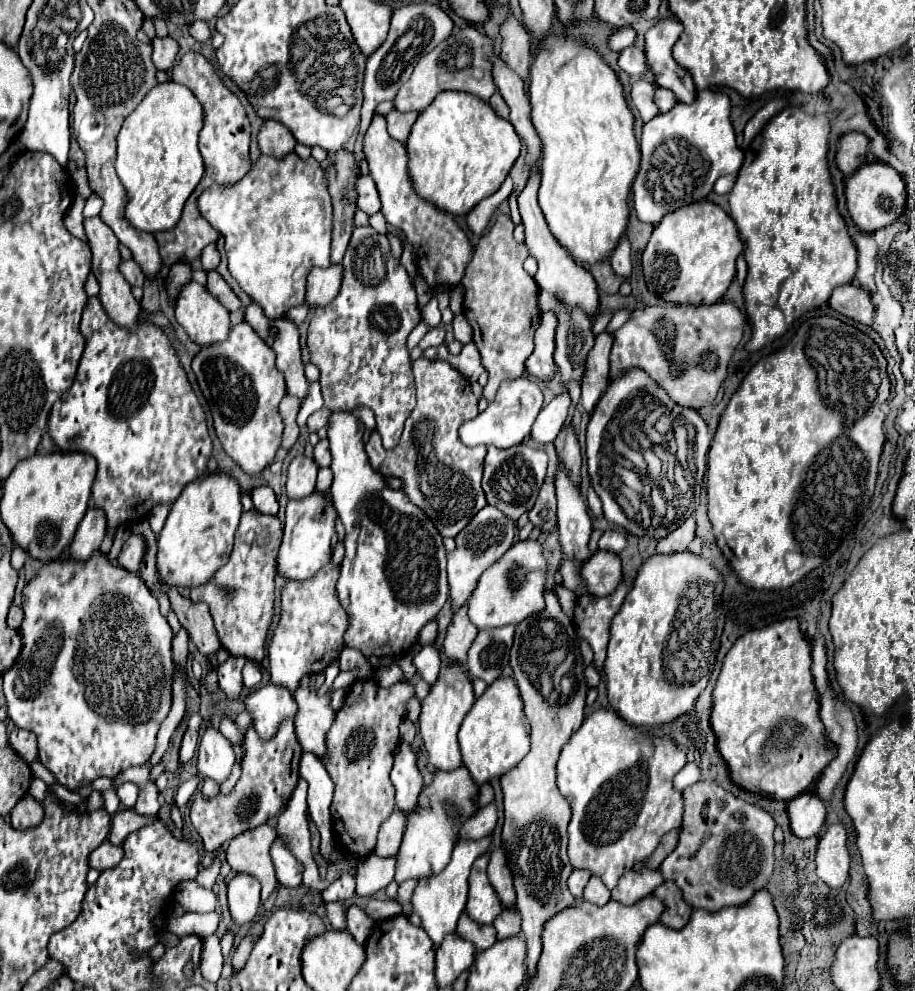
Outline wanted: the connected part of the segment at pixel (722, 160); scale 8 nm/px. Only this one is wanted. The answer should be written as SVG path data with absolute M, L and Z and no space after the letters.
M700 91L694 103L676 103L668 113L650 119L640 137L642 165L632 185L632 199L638 219L658 225L666 213L702 201L716 179L738 173L744 153L736 145L730 123L730 99L722 91Z

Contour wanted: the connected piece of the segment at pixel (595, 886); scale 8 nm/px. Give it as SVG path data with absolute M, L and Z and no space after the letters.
M590 877L588 885L584 887L584 897L590 901L590 903L606 903L610 901L610 891L606 889L606 885L598 879L598 877Z

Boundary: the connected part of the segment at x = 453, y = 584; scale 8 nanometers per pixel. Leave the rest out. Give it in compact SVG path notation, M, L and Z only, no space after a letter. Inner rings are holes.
M486 505L454 537L456 549L448 553L448 583L450 583L450 599L452 599L454 611L468 601L468 597L478 585L480 575L510 549L510 545L514 543L514 529L516 529L516 523L512 519L506 519L506 515L502 515L496 507Z

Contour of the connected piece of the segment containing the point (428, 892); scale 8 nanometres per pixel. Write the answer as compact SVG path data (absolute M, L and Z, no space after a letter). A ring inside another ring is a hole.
M484 837L480 841L460 841L460 843L456 843L450 865L442 873L432 875L428 879L422 879L418 883L418 887L414 889L414 897L412 897L414 913L420 915L422 925L430 933L430 939L434 941L436 947L438 947L438 943L442 943L442 939L446 935L456 933L456 923L458 923L458 919L460 919L460 915L464 911L464 905L466 905L470 867L478 859L478 855L484 855L488 851L488 847L490 847L488 837Z

